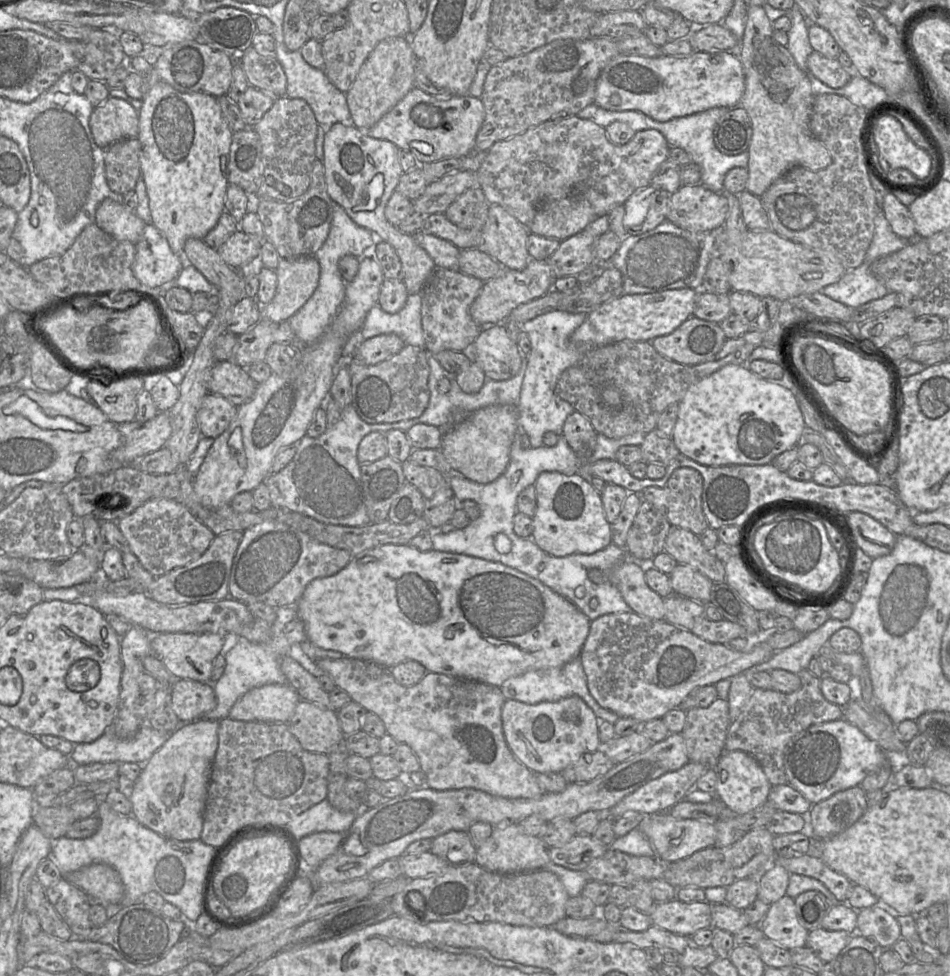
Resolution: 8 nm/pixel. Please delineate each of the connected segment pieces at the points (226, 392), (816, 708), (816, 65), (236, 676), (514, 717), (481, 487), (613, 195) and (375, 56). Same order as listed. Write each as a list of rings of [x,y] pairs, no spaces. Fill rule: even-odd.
[[[233,360],[215,362],[208,374],[208,391],[223,396],[237,407],[254,395],[256,386],[247,370]]]
[[[808,669],[800,671],[797,675],[801,680],[801,686],[792,693],[782,693],[772,689],[753,689],[739,716],[731,722],[727,732],[725,751],[739,750],[753,756],[762,767],[772,786],[788,783],[784,768],[784,750],[791,738],[811,725],[843,718],[843,707],[830,703],[824,698],[820,689],[821,679],[812,675]]]
[[[816,51],[809,55],[807,65],[809,72],[831,88],[842,88],[852,78],[838,59],[829,59]]]
[[[283,606],[275,609],[276,619],[271,626],[270,638],[264,643],[252,643],[242,636],[231,643],[231,646],[223,645],[220,654],[225,657],[225,669],[222,676],[213,683],[213,690],[216,697],[216,706],[213,710],[204,715],[205,719],[221,720],[227,718],[234,703],[249,690],[269,684],[286,684],[287,679],[280,669],[281,660],[289,656],[290,647],[296,643],[307,641],[304,623],[299,618],[296,606]]]
[[[578,696],[533,705],[506,700],[501,710],[501,720],[509,749],[520,763],[534,773],[561,773],[585,754],[601,748],[599,720]]]
[[[518,416],[518,430],[515,434],[513,443],[510,448],[510,460],[507,468],[496,480],[488,484],[479,484],[464,478],[458,474],[451,474],[448,478],[448,486],[453,490],[457,501],[463,502],[465,500],[473,500],[479,505],[480,516],[470,521],[469,525],[463,529],[455,529],[454,531],[442,534],[433,531],[432,535],[432,550],[440,552],[451,552],[456,554],[465,554],[468,556],[478,557],[484,560],[499,562],[505,566],[514,568],[534,579],[539,580],[544,585],[551,588],[559,595],[571,601],[579,610],[581,610],[592,622],[595,619],[613,613],[631,613],[632,609],[627,605],[623,599],[619,589],[613,585],[609,580],[603,584],[594,584],[590,581],[588,573],[591,569],[599,569],[603,572],[609,571],[620,562],[629,558],[626,549],[621,548],[613,543],[606,548],[597,551],[593,554],[574,554],[564,557],[555,557],[545,553],[538,545],[530,539],[519,537],[514,532],[514,515],[517,513],[517,497],[519,493],[530,485],[534,485],[538,475],[544,471],[557,471],[565,475],[575,475],[584,466],[584,463],[589,461],[593,463],[601,459],[614,459],[617,450],[623,445],[638,445],[643,443],[644,433],[634,433],[621,438],[608,438],[599,433],[597,435],[596,447],[589,458],[579,458],[574,451],[570,448],[567,440],[563,435],[559,436],[559,440],[555,446],[542,445],[538,448],[523,449],[520,445],[519,434],[519,416]],[[592,598],[598,599],[598,606],[596,609],[591,609],[589,602]]]
[[[577,115],[560,119],[550,119],[522,134],[496,142],[477,171],[479,186],[490,204],[502,206],[520,223],[528,228],[543,203],[552,202],[580,194],[594,209],[597,217],[608,215],[617,205],[625,201],[636,191],[650,185],[657,168],[668,158],[671,146],[656,129],[635,132],[624,145],[612,143],[604,127],[589,119]]]
[[[410,36],[391,37],[381,41],[361,67],[355,82],[346,94],[347,104],[354,126],[367,131],[400,102],[415,87],[415,66],[417,57],[410,44]]]

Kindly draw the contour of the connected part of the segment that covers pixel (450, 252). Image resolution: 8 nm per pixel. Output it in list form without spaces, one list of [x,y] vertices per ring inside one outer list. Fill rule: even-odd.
[[[424,231],[413,236],[431,256],[437,268],[458,269],[461,249],[453,243]]]

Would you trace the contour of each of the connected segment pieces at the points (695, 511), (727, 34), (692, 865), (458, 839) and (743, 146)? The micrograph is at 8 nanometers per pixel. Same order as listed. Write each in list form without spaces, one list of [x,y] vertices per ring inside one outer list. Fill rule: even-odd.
[[[690,467],[677,468],[664,487],[649,486],[642,490],[643,500],[652,503],[672,526],[687,529],[700,536],[708,527],[702,509],[703,478],[698,471]]]
[[[722,23],[694,29],[688,36],[694,51],[718,51],[738,49],[738,40]]]
[[[766,827],[753,829],[734,844],[724,848],[708,847],[688,858],[668,863],[664,880],[676,889],[685,887],[728,887],[734,882],[748,877],[756,877],[774,863],[776,851],[773,846],[774,835]]]
[[[453,830],[432,839],[430,852],[447,864],[474,863],[476,856],[468,833]]]
[[[737,105],[723,115],[713,130],[716,148],[723,154],[734,156],[748,151],[752,140],[752,123],[746,110]]]

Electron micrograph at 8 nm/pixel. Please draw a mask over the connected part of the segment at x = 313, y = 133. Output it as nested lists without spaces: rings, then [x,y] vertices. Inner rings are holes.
[[[287,96],[275,98],[273,106],[254,125],[259,135],[262,157],[262,183],[256,194],[260,199],[292,202],[306,193],[316,161],[318,122],[306,101]]]

